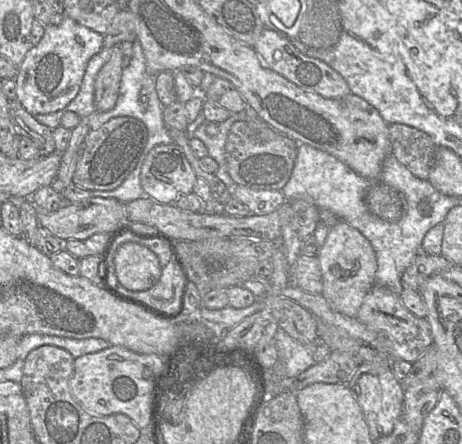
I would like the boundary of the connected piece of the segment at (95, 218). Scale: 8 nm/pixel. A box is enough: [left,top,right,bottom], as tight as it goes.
[38,197,131,240]

